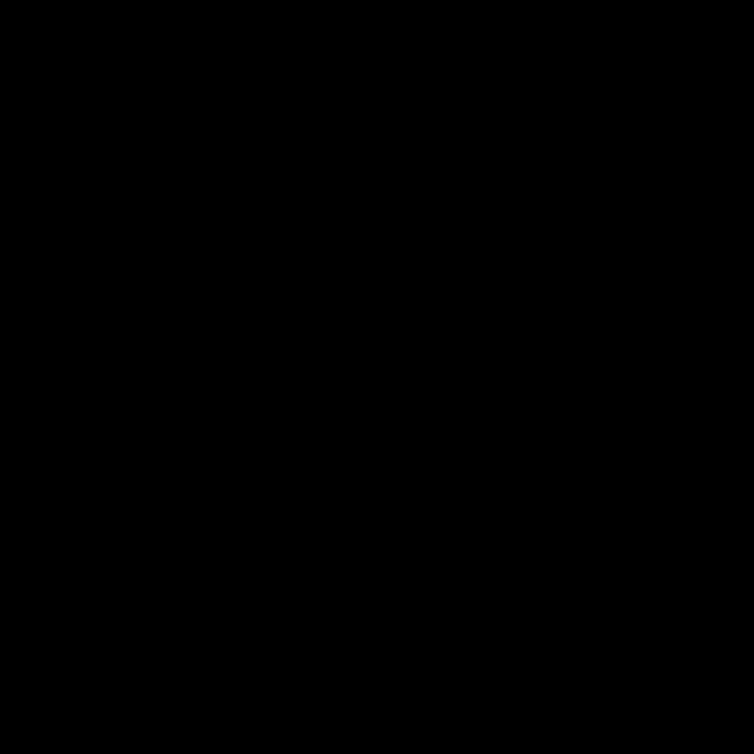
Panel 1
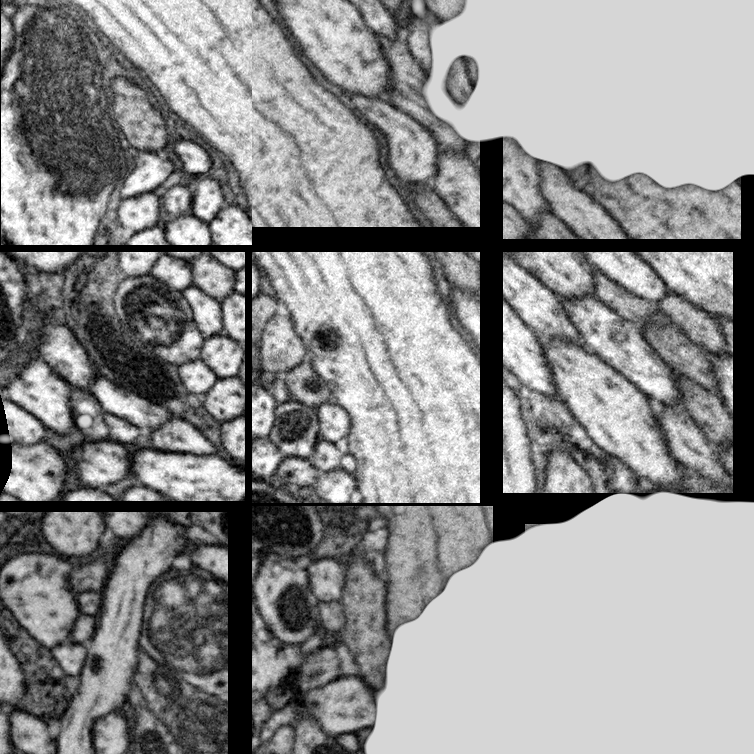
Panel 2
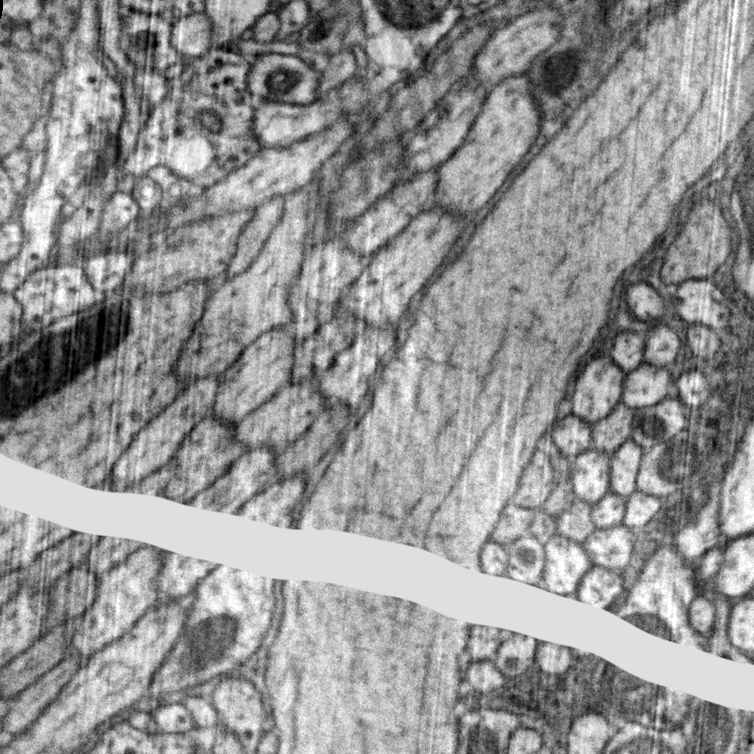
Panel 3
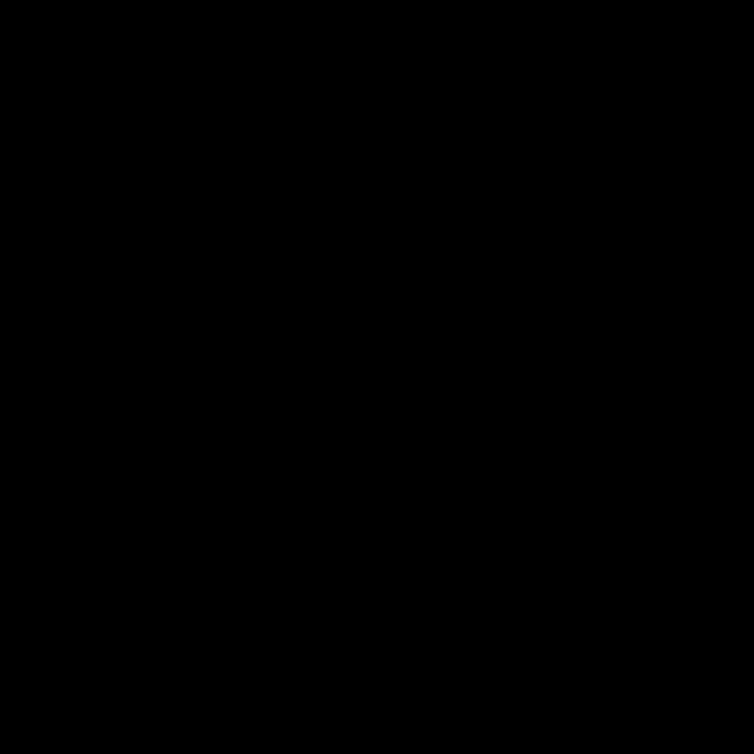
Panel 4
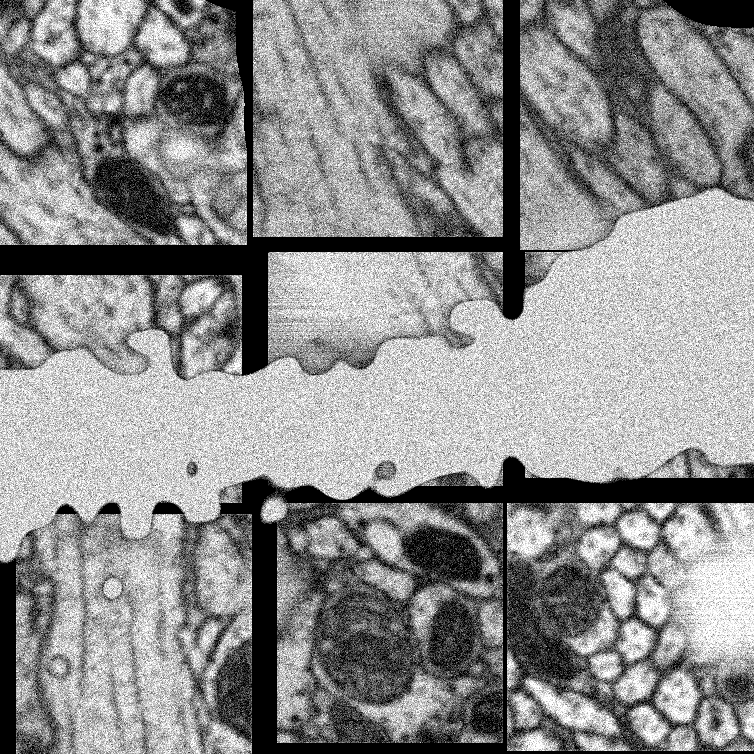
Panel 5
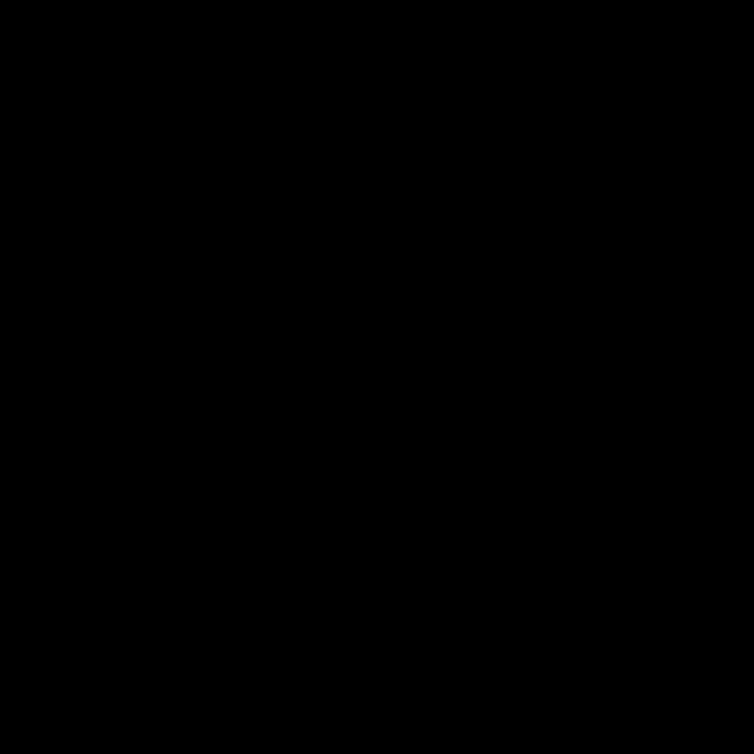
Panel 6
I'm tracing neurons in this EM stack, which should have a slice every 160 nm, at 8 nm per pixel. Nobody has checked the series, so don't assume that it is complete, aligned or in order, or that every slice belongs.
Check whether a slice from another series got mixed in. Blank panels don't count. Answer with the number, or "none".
none

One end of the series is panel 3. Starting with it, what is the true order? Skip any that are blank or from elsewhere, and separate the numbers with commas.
3, 2, 5

